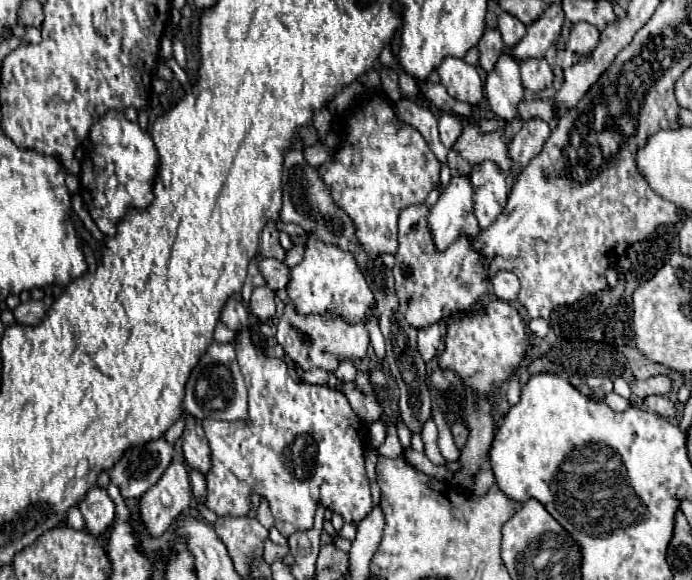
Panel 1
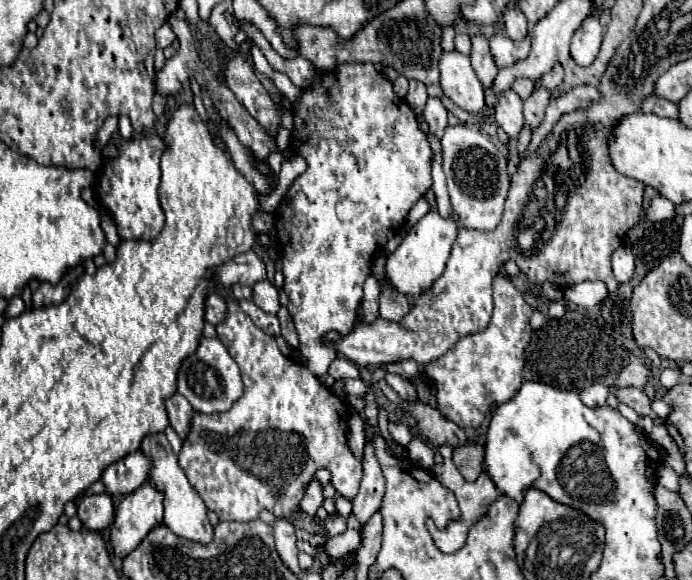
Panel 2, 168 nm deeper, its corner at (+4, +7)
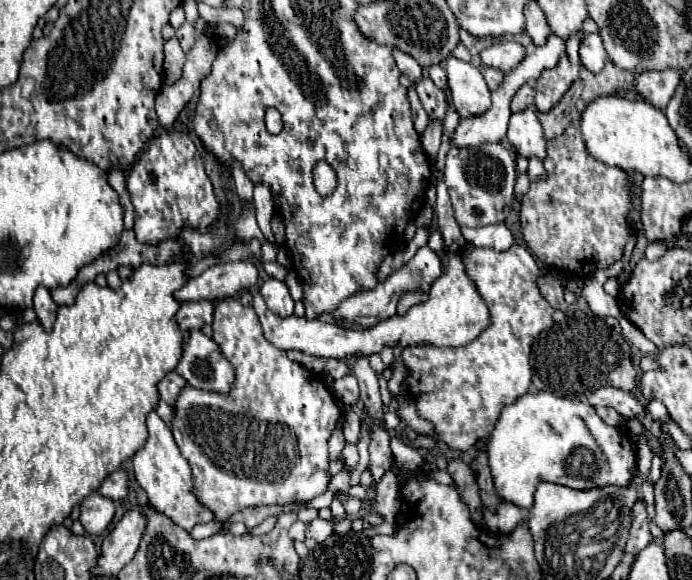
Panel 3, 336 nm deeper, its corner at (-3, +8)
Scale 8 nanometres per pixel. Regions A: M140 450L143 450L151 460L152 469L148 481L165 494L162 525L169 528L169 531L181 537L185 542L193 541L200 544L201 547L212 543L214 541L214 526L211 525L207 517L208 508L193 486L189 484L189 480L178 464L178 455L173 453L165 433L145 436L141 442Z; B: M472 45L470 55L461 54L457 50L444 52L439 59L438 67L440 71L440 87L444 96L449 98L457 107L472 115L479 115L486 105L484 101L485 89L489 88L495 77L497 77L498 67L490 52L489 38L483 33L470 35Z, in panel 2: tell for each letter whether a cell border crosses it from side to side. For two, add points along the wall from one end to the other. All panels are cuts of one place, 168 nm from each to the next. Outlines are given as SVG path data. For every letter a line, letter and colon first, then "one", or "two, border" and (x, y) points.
A: one
B: two, border (470, 55), (470, 64), (484, 89)

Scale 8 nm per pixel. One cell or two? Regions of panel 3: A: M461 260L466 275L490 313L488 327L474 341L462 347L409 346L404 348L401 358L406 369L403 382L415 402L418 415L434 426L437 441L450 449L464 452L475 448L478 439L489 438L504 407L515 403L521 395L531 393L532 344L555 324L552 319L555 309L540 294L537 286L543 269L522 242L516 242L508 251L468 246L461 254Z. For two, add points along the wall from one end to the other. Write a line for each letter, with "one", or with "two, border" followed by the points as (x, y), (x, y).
A: one

